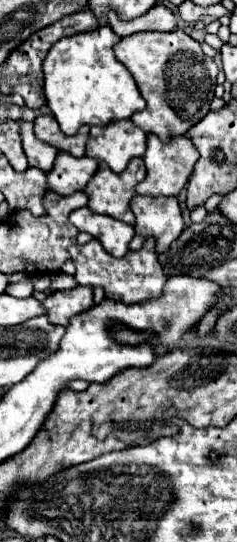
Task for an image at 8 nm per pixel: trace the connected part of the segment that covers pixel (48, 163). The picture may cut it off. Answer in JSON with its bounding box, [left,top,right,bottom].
[17,120,57,172]

